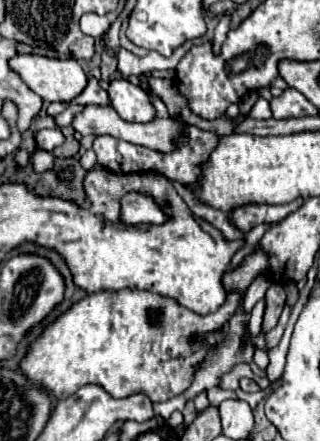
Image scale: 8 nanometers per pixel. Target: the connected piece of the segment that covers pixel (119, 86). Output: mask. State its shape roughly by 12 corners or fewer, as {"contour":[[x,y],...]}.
{"contour":[[124,80],[110,82],[112,108],[124,120],[156,116],[150,94]]}

